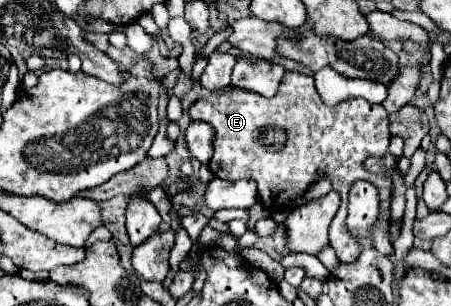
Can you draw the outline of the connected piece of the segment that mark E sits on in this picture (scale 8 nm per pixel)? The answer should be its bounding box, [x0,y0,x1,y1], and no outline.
[188,72,392,262]

